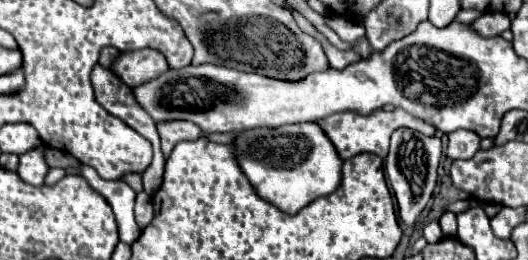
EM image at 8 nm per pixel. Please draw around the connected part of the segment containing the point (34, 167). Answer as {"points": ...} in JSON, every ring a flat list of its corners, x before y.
{"points":[[39,146,31,152,25,152,25,156,19,156,17,174,23,182,27,182,31,186,41,186,47,170,49,170,49,166,43,158,43,146]]}

